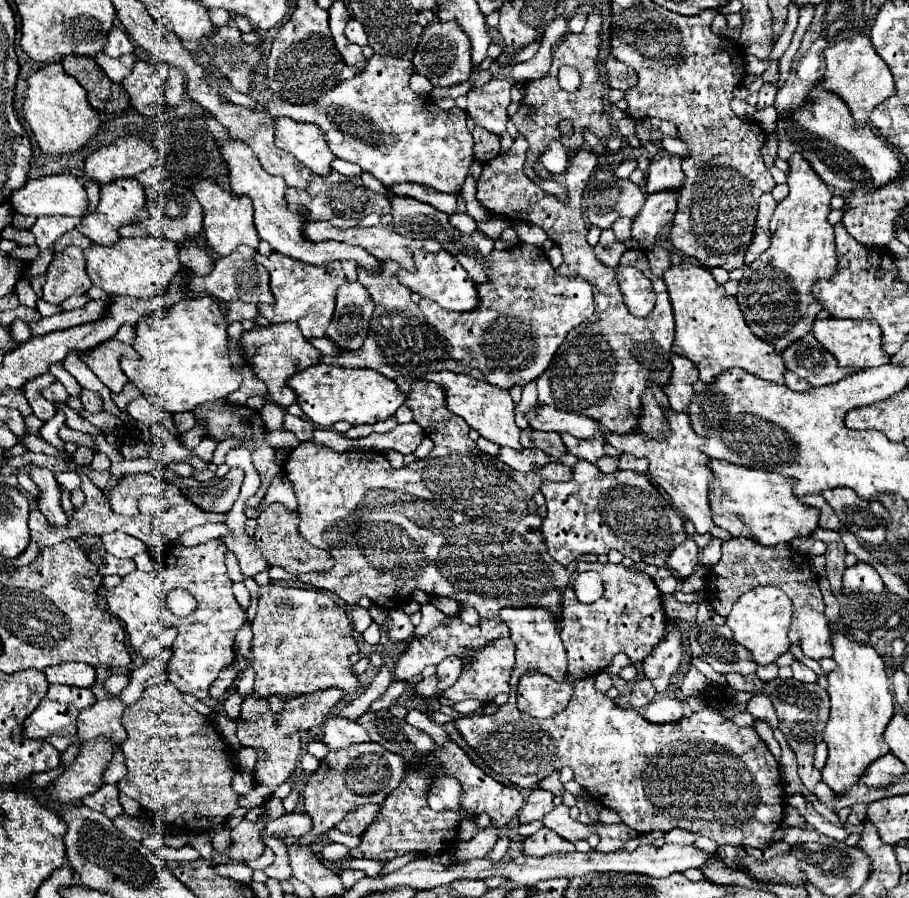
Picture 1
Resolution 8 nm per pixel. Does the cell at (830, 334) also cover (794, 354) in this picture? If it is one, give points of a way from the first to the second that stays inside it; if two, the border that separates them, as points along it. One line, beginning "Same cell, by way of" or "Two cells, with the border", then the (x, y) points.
Two cells, with the border (812, 332), (815, 339), (829, 353), (835, 356), (839, 367), (854, 367), (858, 370)

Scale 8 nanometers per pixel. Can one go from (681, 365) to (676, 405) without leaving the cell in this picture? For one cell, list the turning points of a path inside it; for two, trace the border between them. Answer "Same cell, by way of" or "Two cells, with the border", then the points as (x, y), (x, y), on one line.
Same cell, by way of (676, 404)

